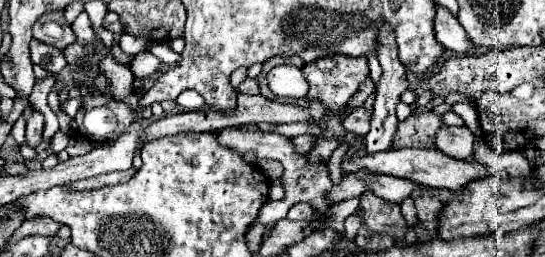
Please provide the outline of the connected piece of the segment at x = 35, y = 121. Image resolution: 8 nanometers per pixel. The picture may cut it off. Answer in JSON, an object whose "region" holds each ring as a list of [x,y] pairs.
{"region":[[[32,109],[32,115],[26,125],[26,141],[30,147],[38,147],[42,143],[42,127],[44,127],[44,117],[40,111]]]}

